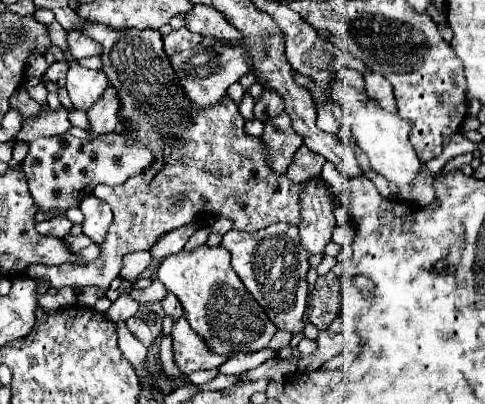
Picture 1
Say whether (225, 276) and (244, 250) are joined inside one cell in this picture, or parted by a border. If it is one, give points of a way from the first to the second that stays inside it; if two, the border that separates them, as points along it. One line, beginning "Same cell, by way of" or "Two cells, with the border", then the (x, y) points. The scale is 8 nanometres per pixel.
Two cells, with the border (221, 245), (230, 252), (232, 268), (234, 268), (240, 280), (244, 283), (246, 290), (252, 294), (254, 300), (262, 307), (265, 314)

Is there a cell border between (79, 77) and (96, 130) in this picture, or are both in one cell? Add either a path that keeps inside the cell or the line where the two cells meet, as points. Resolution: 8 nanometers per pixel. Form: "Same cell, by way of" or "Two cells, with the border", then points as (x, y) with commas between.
Two cells, with the border (87, 111), (102, 97), (104, 90), (107, 88), (107, 83)

